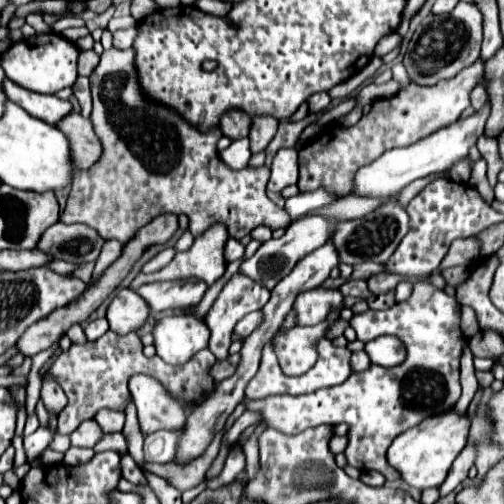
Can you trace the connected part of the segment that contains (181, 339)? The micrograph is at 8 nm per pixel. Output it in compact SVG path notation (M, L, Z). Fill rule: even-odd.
M172 315L164 317L154 325L154 347L156 355L170 365L186 363L200 349L208 347L210 331L198 317Z

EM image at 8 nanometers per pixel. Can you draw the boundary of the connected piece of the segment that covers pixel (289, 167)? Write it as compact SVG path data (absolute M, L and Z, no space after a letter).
M280 149L272 161L272 175L268 191L280 193L284 187L298 181L298 155L296 149Z

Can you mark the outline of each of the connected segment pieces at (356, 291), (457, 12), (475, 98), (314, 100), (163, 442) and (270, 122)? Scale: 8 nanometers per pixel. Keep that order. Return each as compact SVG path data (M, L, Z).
M348 279L348 281L340 287L340 291L342 291L342 295L362 297L362 299L370 297L370 291L368 291L368 287L366 287L366 281L364 281L364 279L360 279L360 281L356 281L356 279Z
M460 1L450 13L446 15L430 13L420 21L408 43L402 63L412 83L430 87L442 79L456 77L464 67L474 63L476 57L480 55L480 43L482 43L482 13L474 3Z
M476 85L476 89L472 91L472 107L476 109L476 111L480 111L484 105L488 105L490 103L490 99L488 99L488 93L486 93L486 87L484 85Z
M316 93L308 99L308 105L310 105L310 113L326 111L328 105L330 105L330 95L328 93Z
M160 429L144 437L144 457L148 463L168 463L174 461L178 443L184 429Z
M268 115L252 117L252 129L248 135L252 153L266 149L266 145L272 141L272 137L276 133L276 127L278 127L278 121L274 117L268 117Z

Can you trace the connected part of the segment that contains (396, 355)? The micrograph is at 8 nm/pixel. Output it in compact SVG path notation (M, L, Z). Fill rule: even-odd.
M390 335L368 341L364 351L368 353L372 363L382 365L382 367L394 367L406 359L404 345L400 341L396 341L396 337L390 337Z

